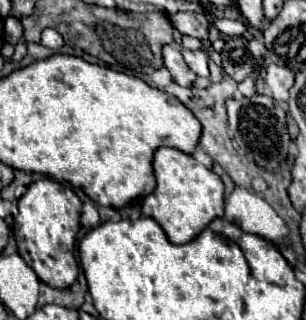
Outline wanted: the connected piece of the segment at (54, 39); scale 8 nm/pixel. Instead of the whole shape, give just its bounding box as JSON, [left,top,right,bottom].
[40,28,64,50]

